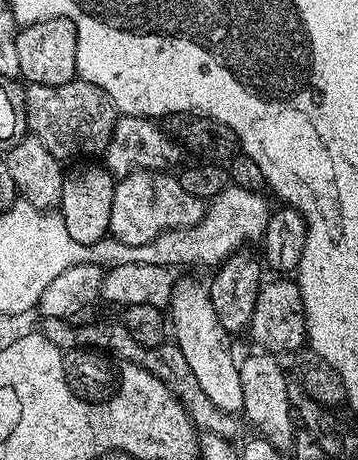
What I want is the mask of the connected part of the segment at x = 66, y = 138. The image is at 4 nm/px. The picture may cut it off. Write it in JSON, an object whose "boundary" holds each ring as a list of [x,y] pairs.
{"boundary":[[[78,77],[67,85],[28,84],[23,91],[23,119],[33,130],[32,138],[40,141],[56,159],[73,161],[78,157],[93,157],[96,151],[104,152],[113,132],[115,108],[104,91]]]}

